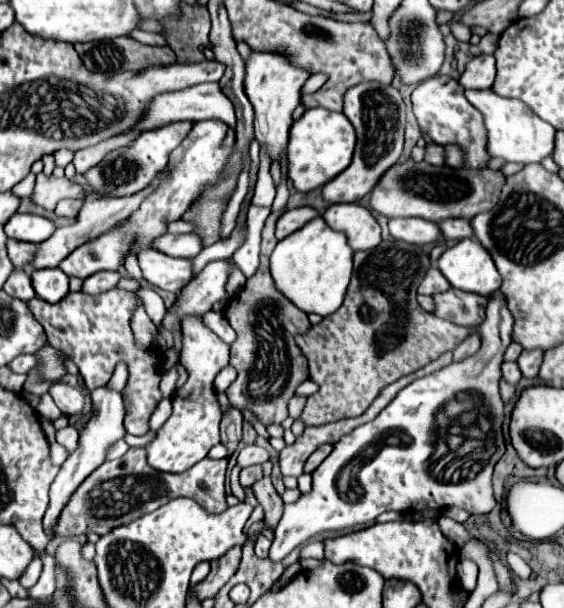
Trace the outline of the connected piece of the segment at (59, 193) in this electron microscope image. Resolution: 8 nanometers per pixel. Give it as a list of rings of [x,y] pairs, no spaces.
[[[41,172],[41,174],[37,174],[37,184],[35,184],[29,200],[43,206],[45,210],[53,210],[59,200],[63,200],[63,198],[83,198],[83,194],[85,192],[79,184],[75,184],[67,178],[45,176]]]

